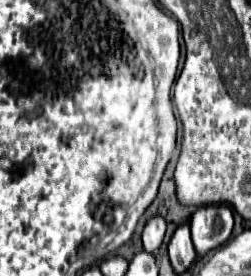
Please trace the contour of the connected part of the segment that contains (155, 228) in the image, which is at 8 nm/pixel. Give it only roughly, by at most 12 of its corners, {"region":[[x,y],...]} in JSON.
{"region":[[161,216],[147,220],[143,228],[143,248],[157,252],[165,236]]}

